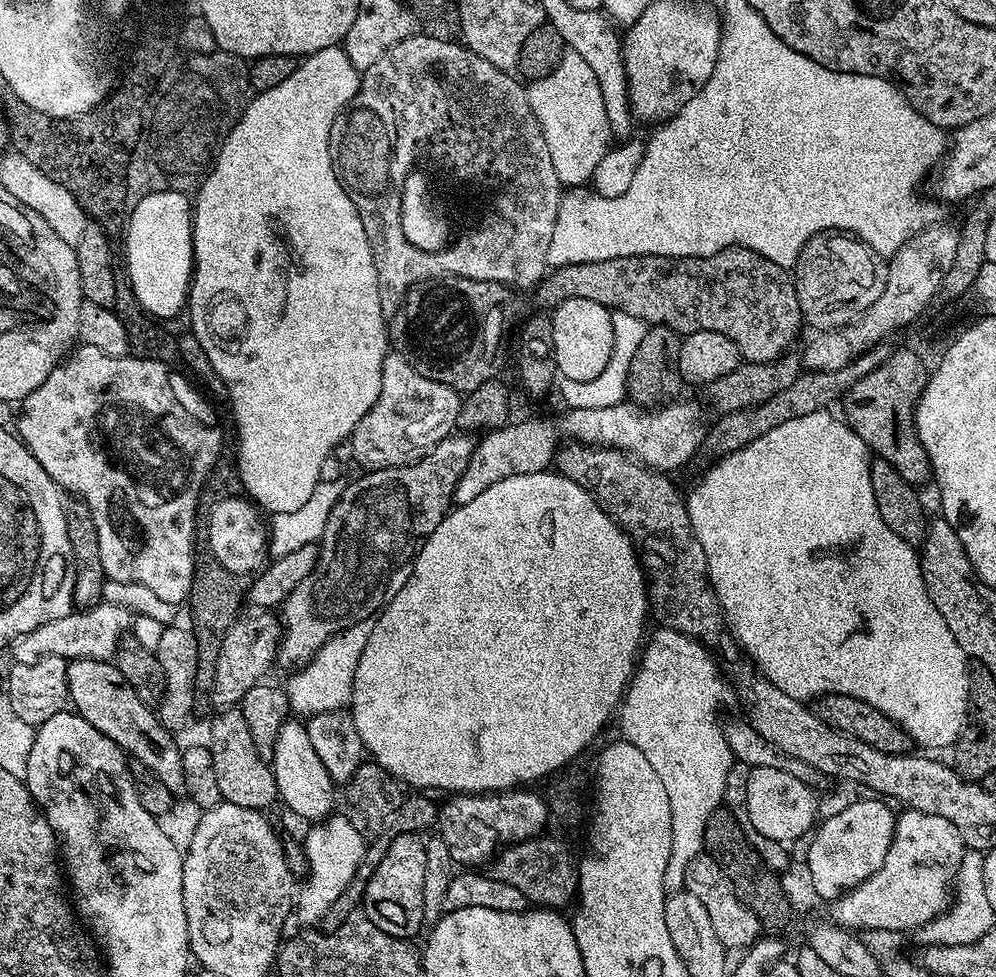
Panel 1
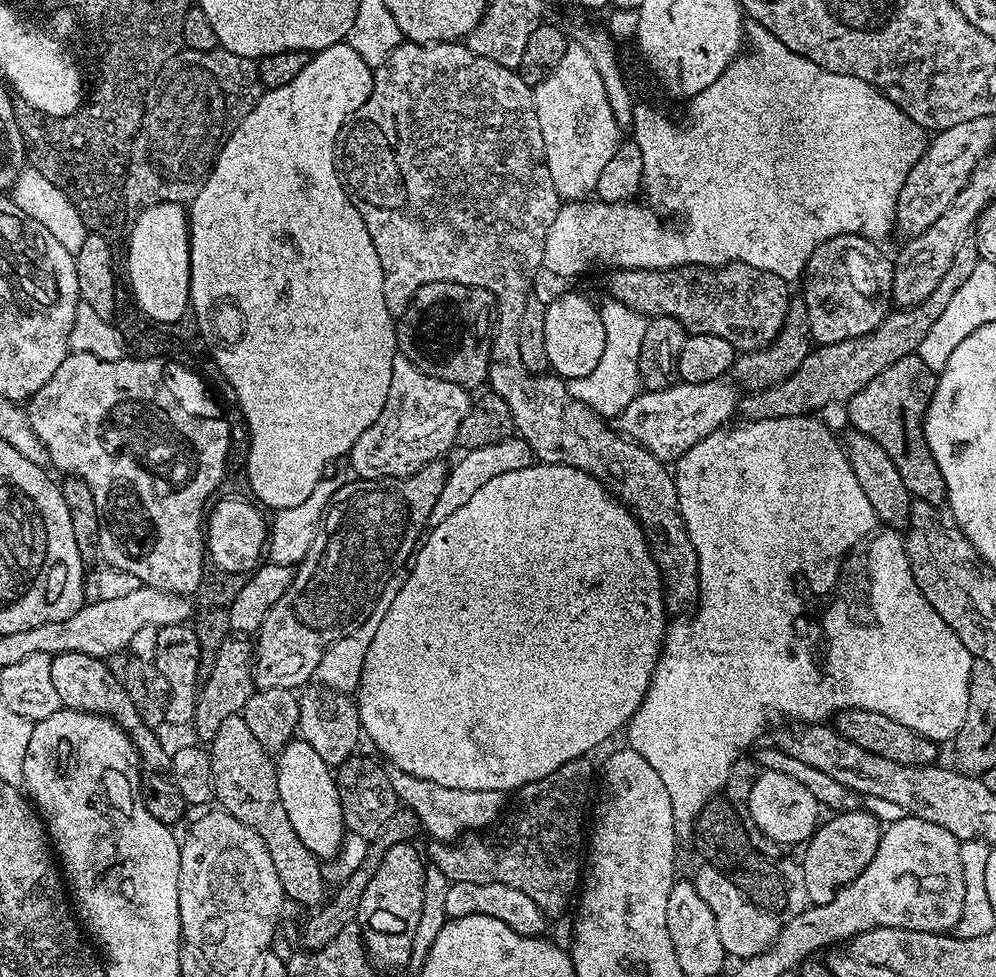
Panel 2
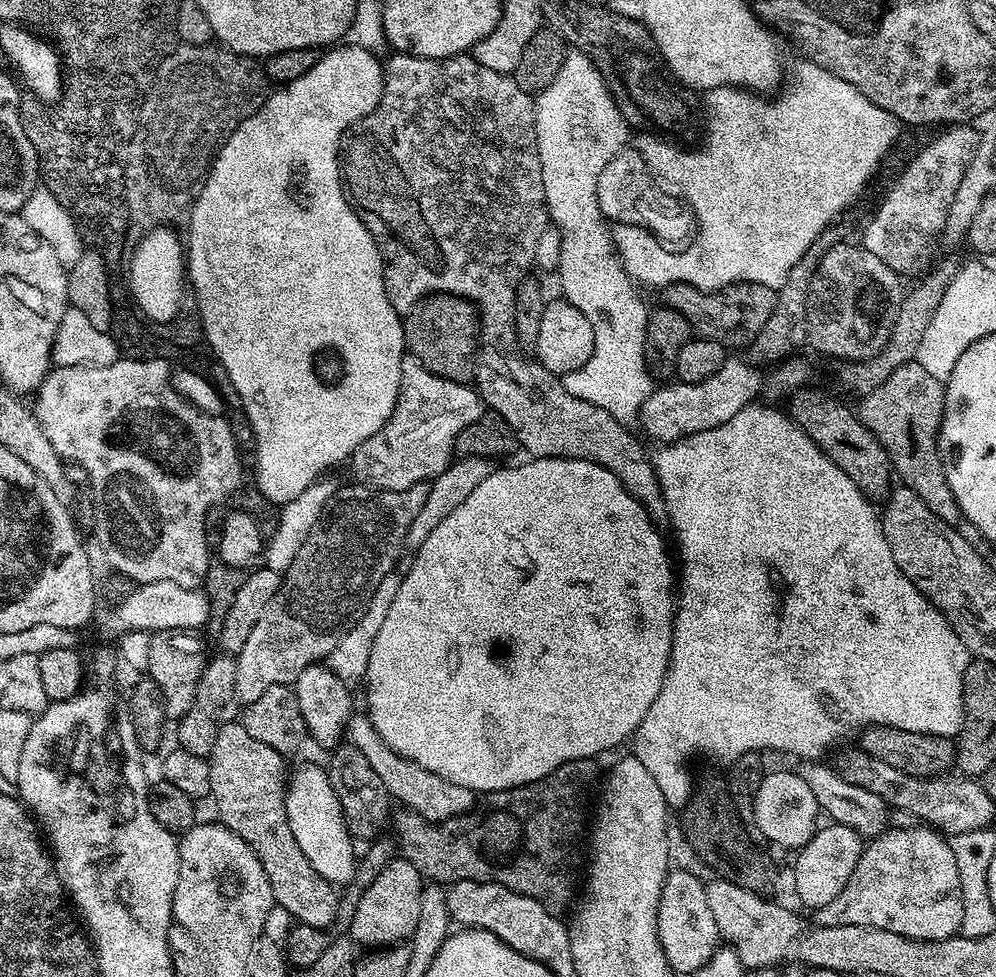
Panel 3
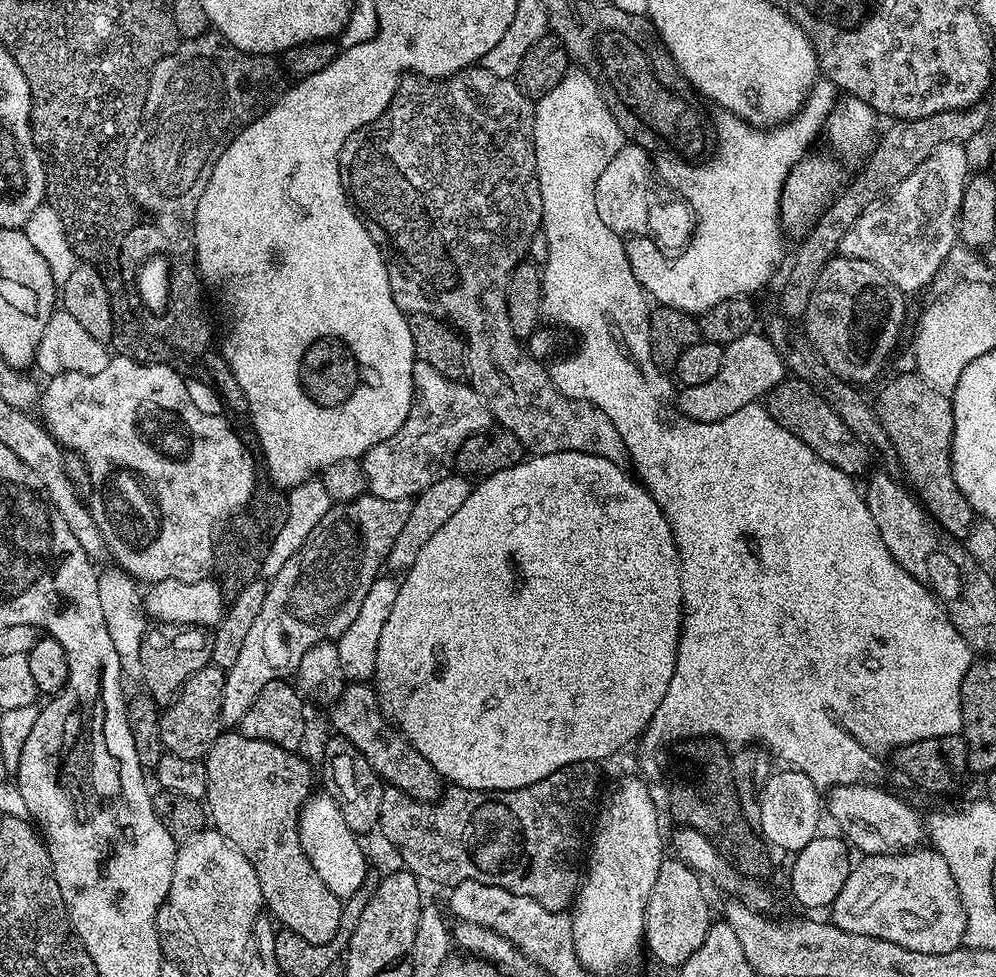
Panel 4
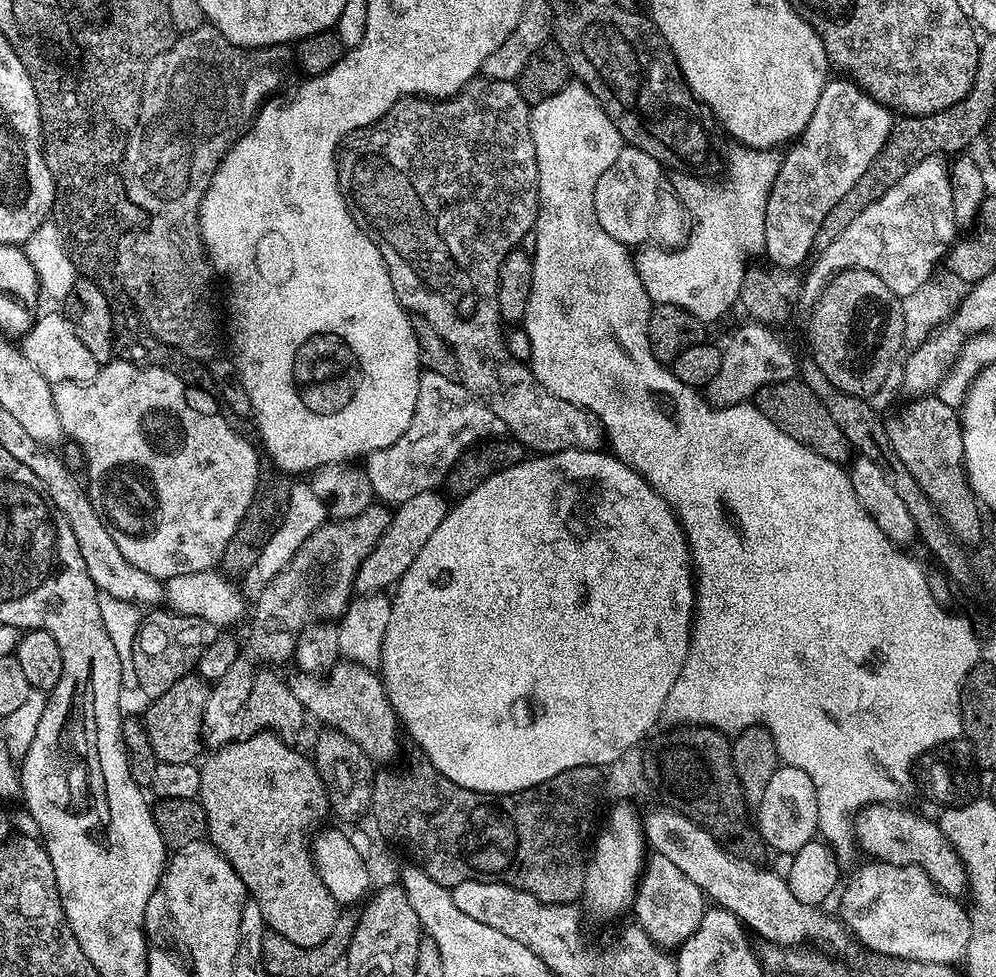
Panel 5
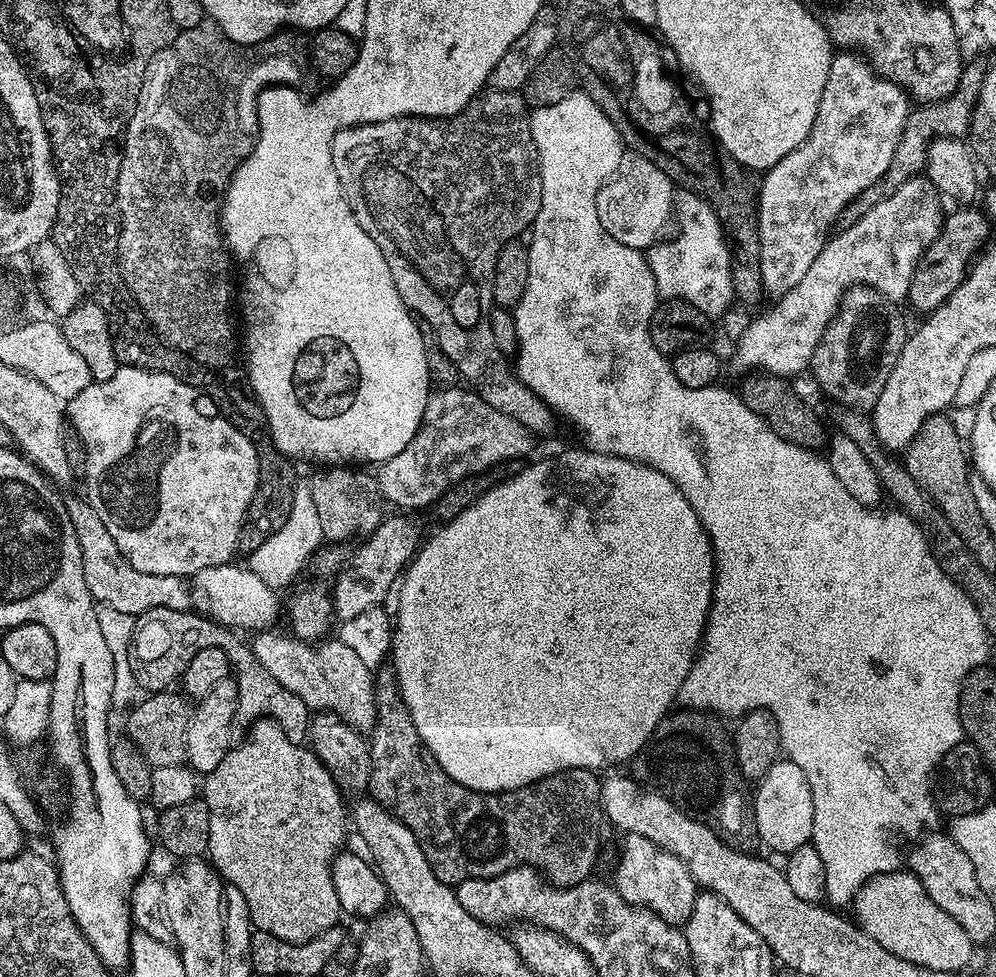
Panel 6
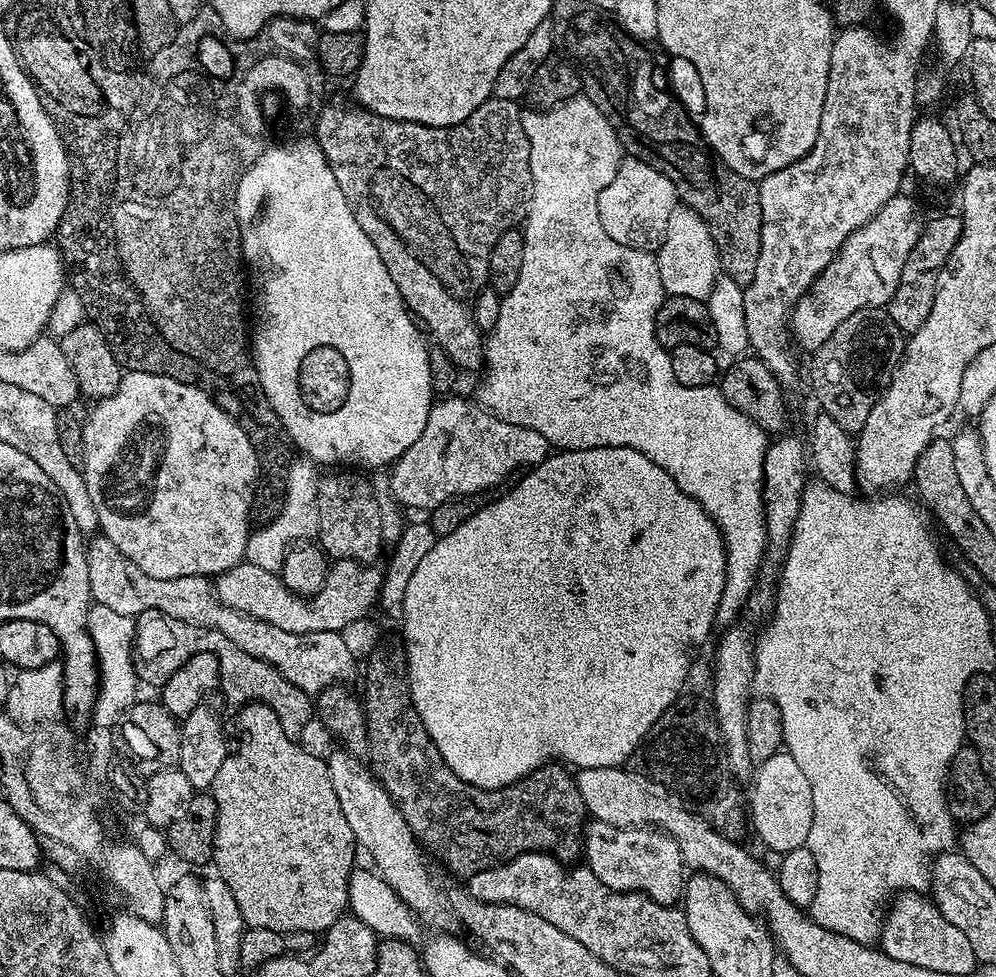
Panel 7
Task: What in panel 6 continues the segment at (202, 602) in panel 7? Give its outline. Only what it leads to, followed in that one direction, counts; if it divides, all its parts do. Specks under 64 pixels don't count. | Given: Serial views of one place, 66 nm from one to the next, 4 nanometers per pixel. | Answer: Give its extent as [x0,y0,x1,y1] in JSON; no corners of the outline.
[67,499,376,734]

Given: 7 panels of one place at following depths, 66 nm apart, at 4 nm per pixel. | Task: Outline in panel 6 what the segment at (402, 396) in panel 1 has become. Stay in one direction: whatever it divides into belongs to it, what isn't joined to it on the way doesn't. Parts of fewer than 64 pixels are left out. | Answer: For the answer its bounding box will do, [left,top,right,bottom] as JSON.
[379,387,534,510]

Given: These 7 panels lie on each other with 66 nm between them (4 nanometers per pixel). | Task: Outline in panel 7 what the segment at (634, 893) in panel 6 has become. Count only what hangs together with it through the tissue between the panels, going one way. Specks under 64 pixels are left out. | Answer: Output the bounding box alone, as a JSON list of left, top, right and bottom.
[582,820,686,905]

